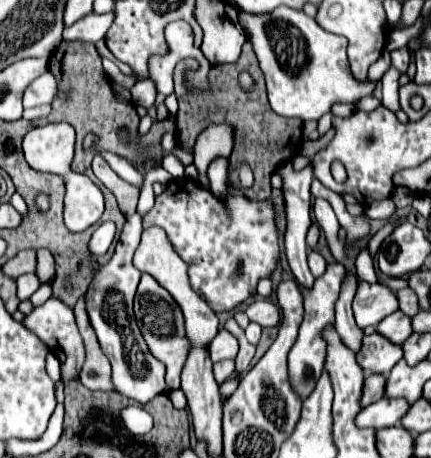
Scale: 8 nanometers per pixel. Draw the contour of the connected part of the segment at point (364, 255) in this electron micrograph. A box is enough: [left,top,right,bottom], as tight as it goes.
[354,248,376,284]

